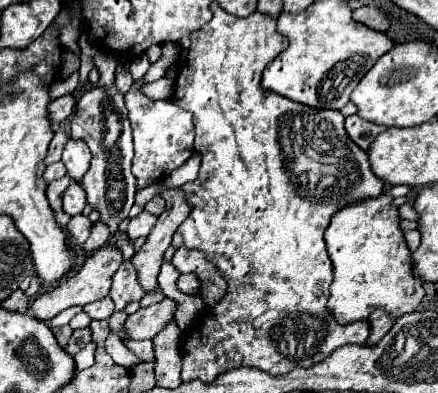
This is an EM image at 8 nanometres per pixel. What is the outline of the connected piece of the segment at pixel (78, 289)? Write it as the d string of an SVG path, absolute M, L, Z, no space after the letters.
M110 242L108 248L102 248L102 250L96 250L94 254L90 254L88 260L84 262L82 270L78 270L72 278L62 280L62 282L58 282L52 290L40 294L40 296L32 302L28 314L32 314L34 318L38 318L38 320L42 320L42 322L48 322L48 320L52 320L56 314L60 314L62 310L66 310L66 308L70 308L70 306L76 306L76 304L86 306L88 302L96 302L97 300L106 298L106 296L110 294L112 276L114 276L114 272L118 270L120 264L122 264L122 254L120 254L120 250L114 250L114 248L112 248L112 242Z

